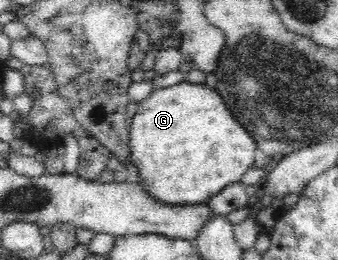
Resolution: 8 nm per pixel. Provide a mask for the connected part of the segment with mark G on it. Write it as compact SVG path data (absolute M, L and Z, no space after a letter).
M183 81L169 88L155 89L145 100L138 102L135 109L129 126L129 157L132 165L137 167L145 191L168 206L205 204L221 190L241 181L259 155L255 139L233 118L215 88L211 89L205 83Z

